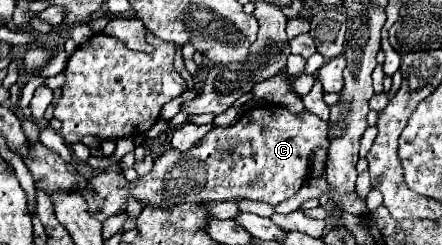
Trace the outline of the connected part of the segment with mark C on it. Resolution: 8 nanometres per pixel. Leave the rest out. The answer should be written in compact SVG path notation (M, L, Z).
M266 105L256 107L252 111L246 111L234 125L230 127L214 127L202 143L194 145L190 151L180 153L174 149L168 149L154 161L154 169L138 177L136 181L120 179L118 169L106 169L100 175L90 179L90 185L96 187L96 195L88 195L88 211L98 221L104 221L110 215L118 215L126 211L128 197L136 197L142 205L152 207L170 207L176 203L204 203L204 201L238 201L238 199L250 199L250 201L266 201L270 205L276 205L292 195L304 185L304 181L310 177L310 155L316 149L328 149L328 123L304 109L300 115L290 113L282 105Z

